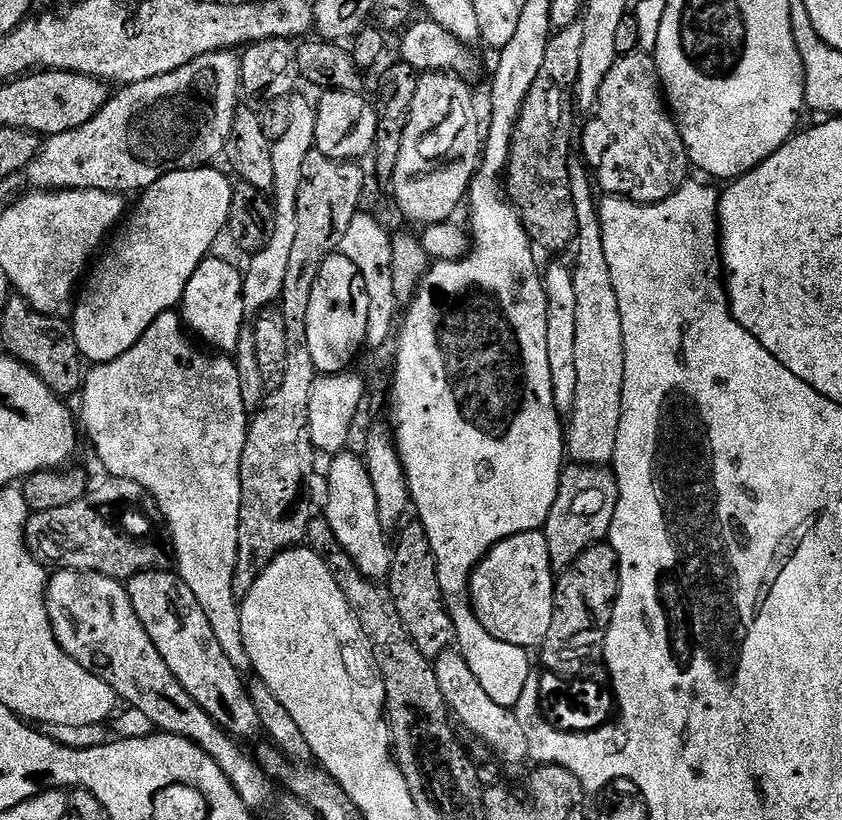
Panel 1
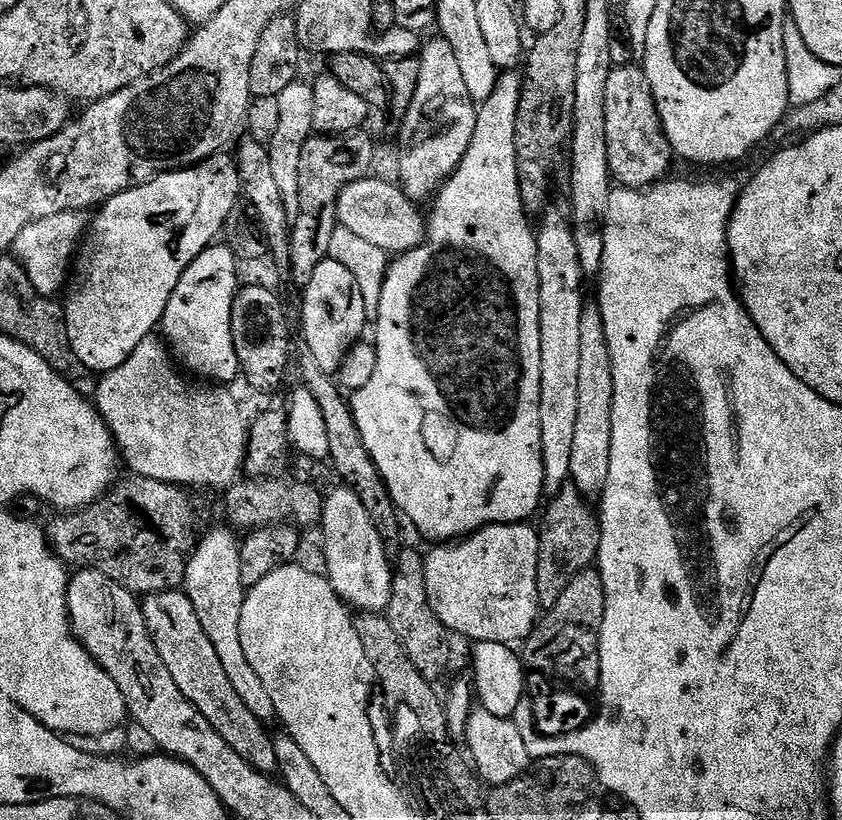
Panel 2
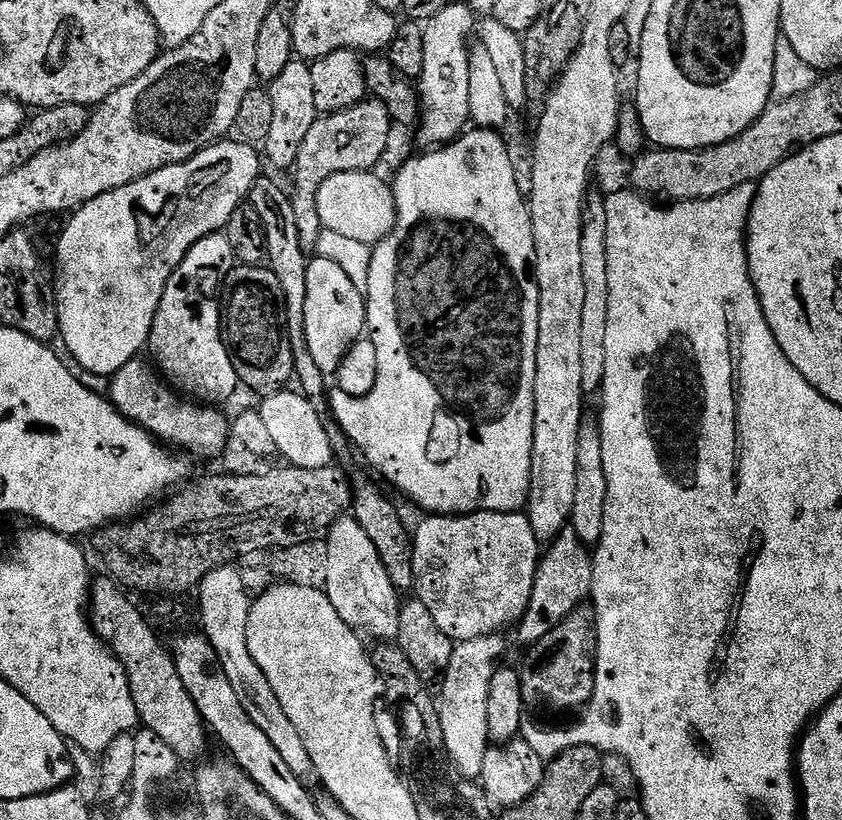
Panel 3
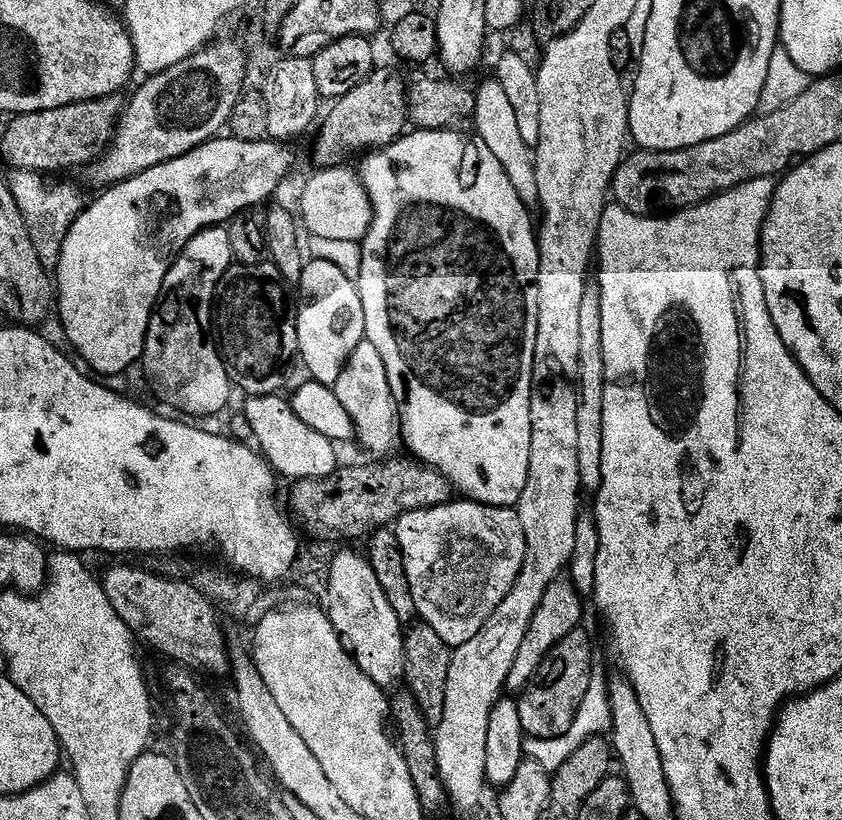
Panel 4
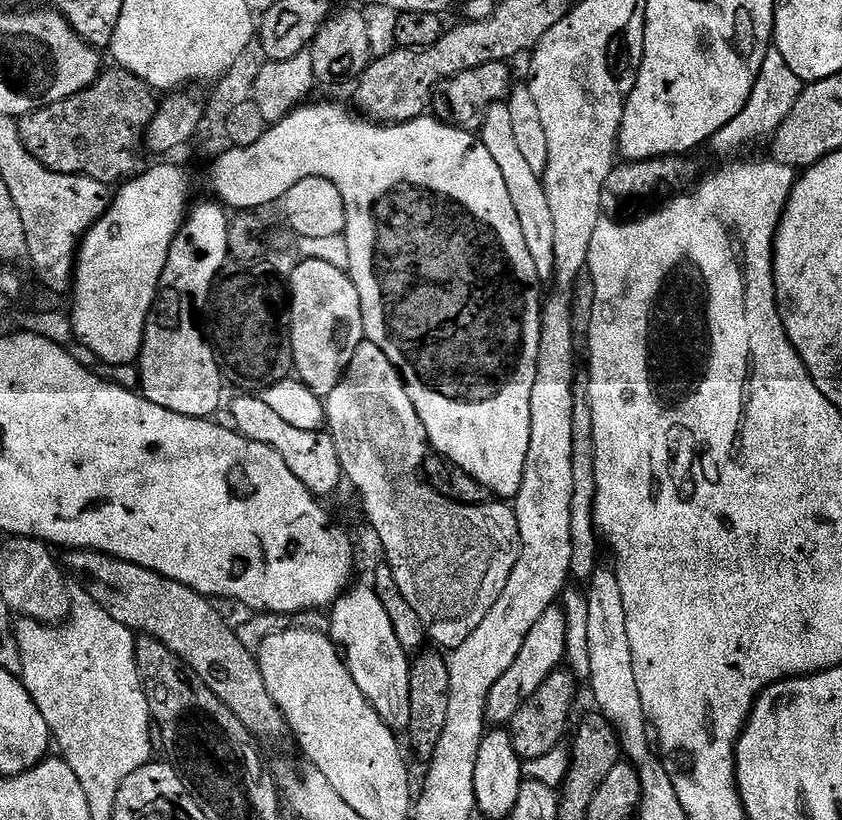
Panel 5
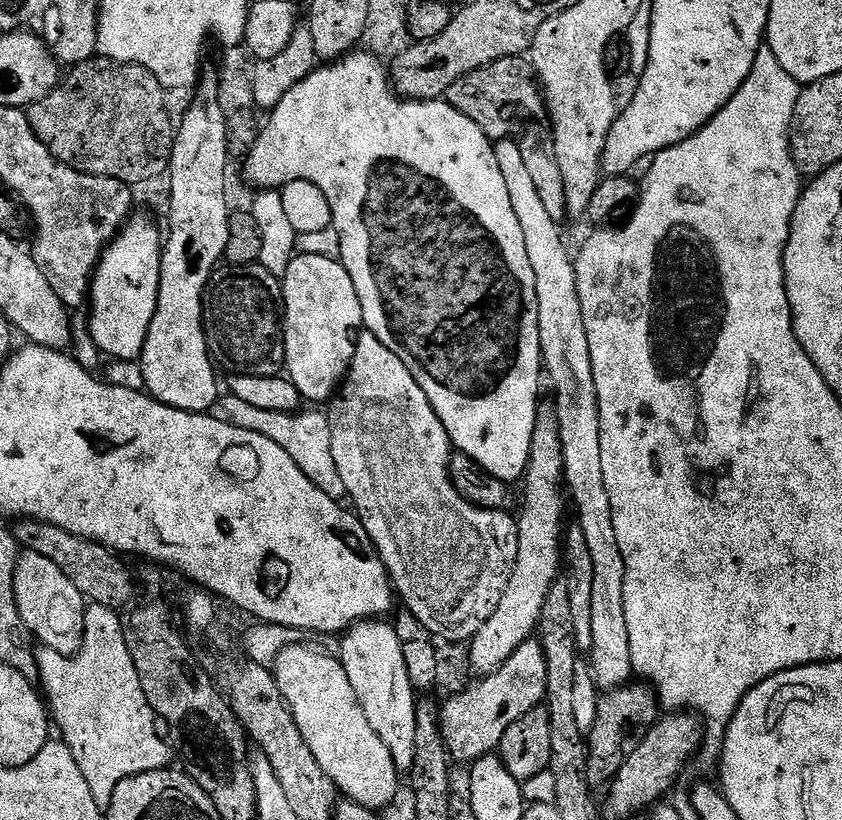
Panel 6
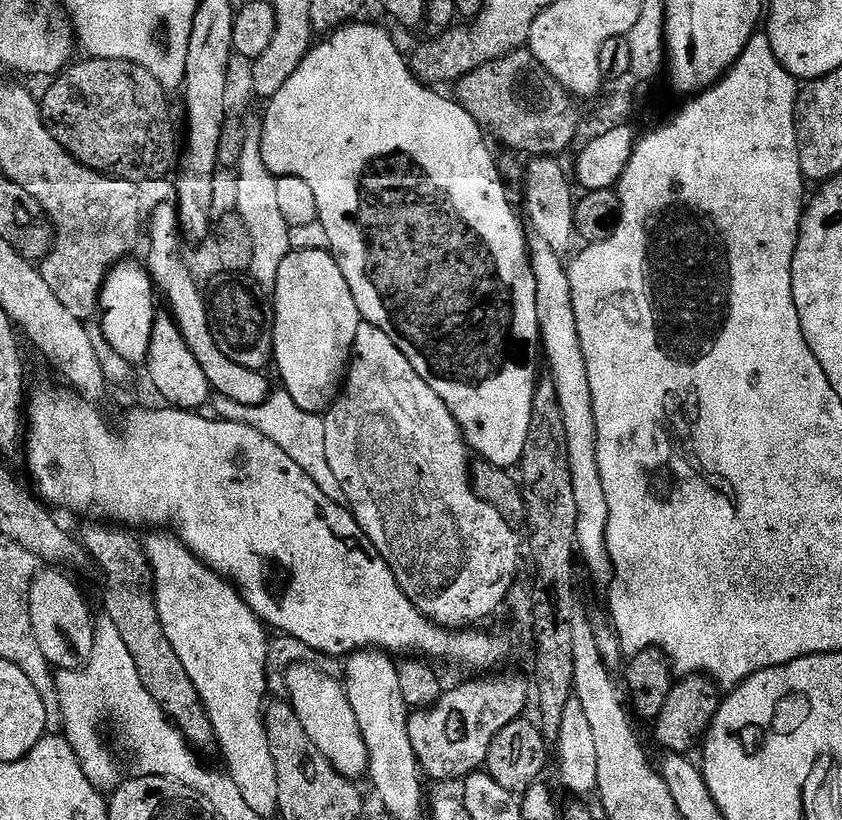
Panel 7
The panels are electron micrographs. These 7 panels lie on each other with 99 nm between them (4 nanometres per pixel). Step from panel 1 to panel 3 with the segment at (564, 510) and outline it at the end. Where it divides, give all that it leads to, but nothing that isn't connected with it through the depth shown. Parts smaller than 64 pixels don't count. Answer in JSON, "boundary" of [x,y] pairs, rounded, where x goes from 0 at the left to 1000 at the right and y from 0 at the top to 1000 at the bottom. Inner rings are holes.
{"boundary":[[[671,646],[660,657],[650,665],[648,672],[641,679],[641,689],[634,705],[634,720],[629,724],[629,734],[625,739],[622,751],[615,759],[618,766],[618,780],[622,788],[631,788],[663,759],[667,759],[681,744],[690,740],[703,724],[703,679],[700,665],[692,663],[686,651],[678,646]]]}

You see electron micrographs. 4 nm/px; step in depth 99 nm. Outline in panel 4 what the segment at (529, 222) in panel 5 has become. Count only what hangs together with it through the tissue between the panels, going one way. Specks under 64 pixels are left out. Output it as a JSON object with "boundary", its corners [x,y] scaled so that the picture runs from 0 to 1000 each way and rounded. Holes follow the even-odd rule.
{"boundary":[[[580,95],[568,102],[559,150],[565,151],[564,165],[582,182],[582,188],[587,188],[591,198],[596,198],[596,207],[601,207],[601,217],[606,217],[610,232],[615,232],[615,241],[620,241],[620,246],[625,250],[640,250],[637,191],[629,177],[620,173],[620,162],[615,160],[615,148],[610,145],[610,134],[596,105],[588,95]]]}

